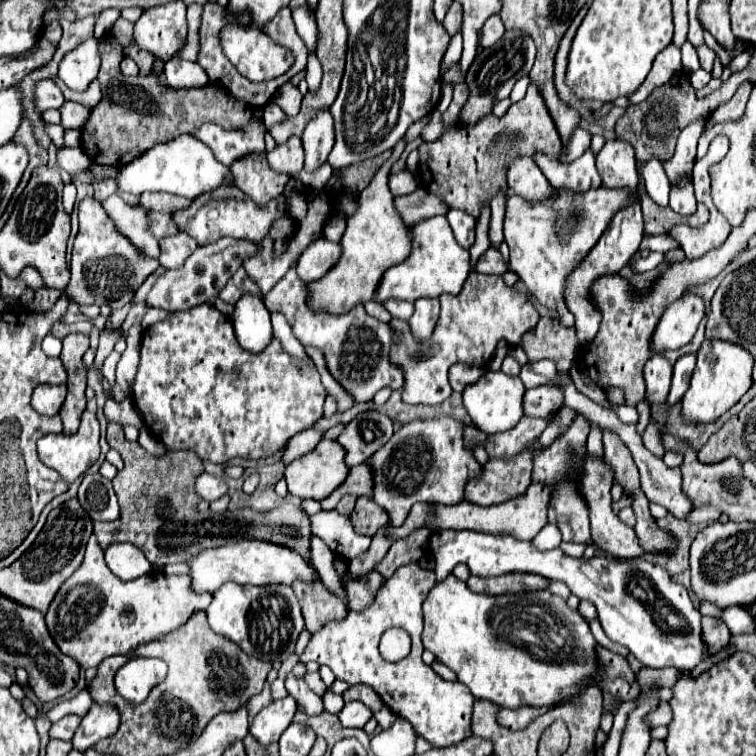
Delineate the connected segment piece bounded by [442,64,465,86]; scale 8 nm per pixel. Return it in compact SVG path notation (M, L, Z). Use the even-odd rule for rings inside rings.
M457 64L448 69L448 71L442 77L444 83L451 83L453 86L464 81L464 79L465 74L460 71Z

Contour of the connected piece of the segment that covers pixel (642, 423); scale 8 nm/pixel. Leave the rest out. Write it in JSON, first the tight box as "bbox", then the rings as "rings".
{"bbox":[635,400,651,434],"rings":[[[641,400],[635,408],[639,410],[639,416],[641,416],[641,420],[639,420],[639,424],[637,424],[637,430],[639,430],[639,434],[643,434],[645,426],[649,424],[649,418],[651,418],[651,404],[649,404],[647,400]]]}

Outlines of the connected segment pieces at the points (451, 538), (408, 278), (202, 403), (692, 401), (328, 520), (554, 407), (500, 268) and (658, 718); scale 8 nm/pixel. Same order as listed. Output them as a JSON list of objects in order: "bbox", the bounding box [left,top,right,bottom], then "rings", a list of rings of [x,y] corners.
[{"bbox":[431,530,713,670],"rings":[[[441,530],[439,534],[433,534],[431,552],[435,556],[437,582],[443,582],[457,564],[467,564],[475,576],[501,576],[507,572],[529,572],[529,574],[539,574],[547,580],[565,582],[577,598],[595,604],[605,634],[613,642],[627,646],[643,666],[649,668],[675,666],[675,668],[693,670],[699,662],[713,658],[705,654],[705,644],[701,640],[701,614],[699,610],[693,608],[687,588],[675,584],[669,572],[661,566],[657,566],[657,586],[655,586],[657,596],[663,598],[669,610],[675,612],[681,620],[677,628],[669,628],[669,630],[661,630],[661,626],[655,624],[653,616],[649,614],[647,606],[627,592],[629,574],[631,574],[629,562],[619,562],[605,556],[595,556],[591,560],[583,560],[583,558],[577,560],[563,554],[559,548],[541,552],[531,542],[511,538],[511,534],[483,534],[471,530],[461,530],[461,532]]]},{"bbox":[375,216,471,302],"rings":[[[445,216],[427,218],[411,228],[413,234],[413,250],[411,256],[389,268],[375,292],[377,302],[385,302],[389,298],[401,298],[407,302],[415,302],[417,298],[435,298],[441,294],[453,294],[457,296],[459,290],[465,284],[465,278],[471,272],[469,264],[469,250],[461,248],[457,240],[453,238],[451,226]]]},{"bbox":[131,304,325,464],"rings":[[[201,304],[189,312],[175,312],[171,314],[171,318],[167,320],[161,320],[157,324],[153,324],[151,328],[145,330],[143,334],[143,340],[141,340],[141,360],[139,360],[139,368],[137,368],[137,376],[135,376],[135,382],[131,386],[131,398],[137,406],[137,410],[141,412],[141,418],[143,418],[143,424],[165,444],[167,450],[193,450],[201,460],[209,460],[213,464],[225,464],[229,462],[231,458],[267,458],[267,456],[273,456],[275,452],[279,452],[287,440],[291,436],[295,436],[297,432],[301,430],[307,430],[311,428],[321,416],[323,416],[323,402],[325,402],[325,388],[321,386],[321,378],[317,374],[317,368],[313,366],[313,362],[309,362],[307,358],[305,360],[299,360],[299,358],[291,358],[283,348],[281,348],[281,342],[273,336],[273,340],[269,342],[269,346],[259,352],[259,354],[253,354],[253,352],[247,352],[239,346],[235,334],[233,334],[233,322],[229,316],[221,314],[217,308],[209,306],[209,304]]]},{"bbox":[681,340,755,422],"rings":[[[703,340],[701,348],[697,350],[697,366],[691,378],[691,386],[681,400],[685,420],[715,422],[723,412],[735,406],[753,384],[753,362],[755,356],[749,354],[743,346],[721,340]]]},{"bbox":[311,510,371,562],"rings":[[[335,510],[311,516],[311,528],[313,534],[317,534],[317,538],[321,538],[333,550],[333,554],[345,562],[363,554],[371,544],[369,536],[357,534],[349,518],[339,516]]]},{"bbox":[523,386,565,418],"rings":[[[559,386],[531,388],[525,392],[525,398],[523,398],[525,416],[533,416],[533,418],[549,418],[549,414],[559,412],[563,406],[565,402],[561,398]]]},{"bbox":[475,248,509,276],"rings":[[[489,248],[481,258],[479,258],[479,262],[477,262],[477,268],[475,268],[477,272],[481,272],[481,274],[495,274],[495,276],[503,276],[507,270],[509,270],[509,266],[505,264],[505,260],[503,260],[503,256],[499,254],[499,250],[497,248]]]},{"bbox":[645,702,672,728],"rings":[[[661,702],[660,706],[645,716],[645,722],[652,728],[657,726],[667,726],[672,720],[672,711],[668,702]]]}]

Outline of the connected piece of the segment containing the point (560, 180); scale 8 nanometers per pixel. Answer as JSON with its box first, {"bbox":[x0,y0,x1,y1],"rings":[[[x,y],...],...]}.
{"bbox":[533,148,601,192],"rings":[[[587,148],[587,152],[571,164],[559,164],[557,160],[541,152],[537,152],[533,160],[555,188],[583,192],[601,186],[601,176],[595,168],[595,154],[591,148]]]}

